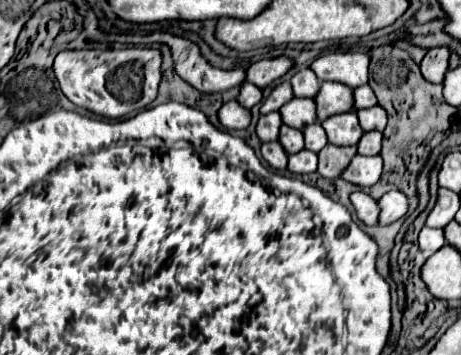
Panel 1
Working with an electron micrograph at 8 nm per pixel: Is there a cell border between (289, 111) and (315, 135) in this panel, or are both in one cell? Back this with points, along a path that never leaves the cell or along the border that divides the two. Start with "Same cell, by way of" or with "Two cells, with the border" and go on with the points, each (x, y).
Two cells, with the border (303, 131), (304, 128), (307, 128), (310, 124), (315, 124), (316, 122), (318, 122)

